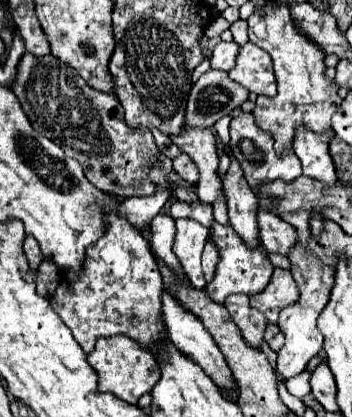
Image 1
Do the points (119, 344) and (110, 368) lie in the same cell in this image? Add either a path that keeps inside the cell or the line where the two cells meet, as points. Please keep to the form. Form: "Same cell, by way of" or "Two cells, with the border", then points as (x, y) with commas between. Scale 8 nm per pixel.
Same cell, by way of (112, 367)

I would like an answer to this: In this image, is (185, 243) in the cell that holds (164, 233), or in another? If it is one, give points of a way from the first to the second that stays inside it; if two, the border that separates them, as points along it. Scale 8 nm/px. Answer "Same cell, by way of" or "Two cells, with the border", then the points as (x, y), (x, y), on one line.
Two cells, with the border (175, 220), (176, 236), (173, 250), (174, 253), (178, 256), (179, 262), (182, 264), (183, 270), (188, 274), (188, 283)

